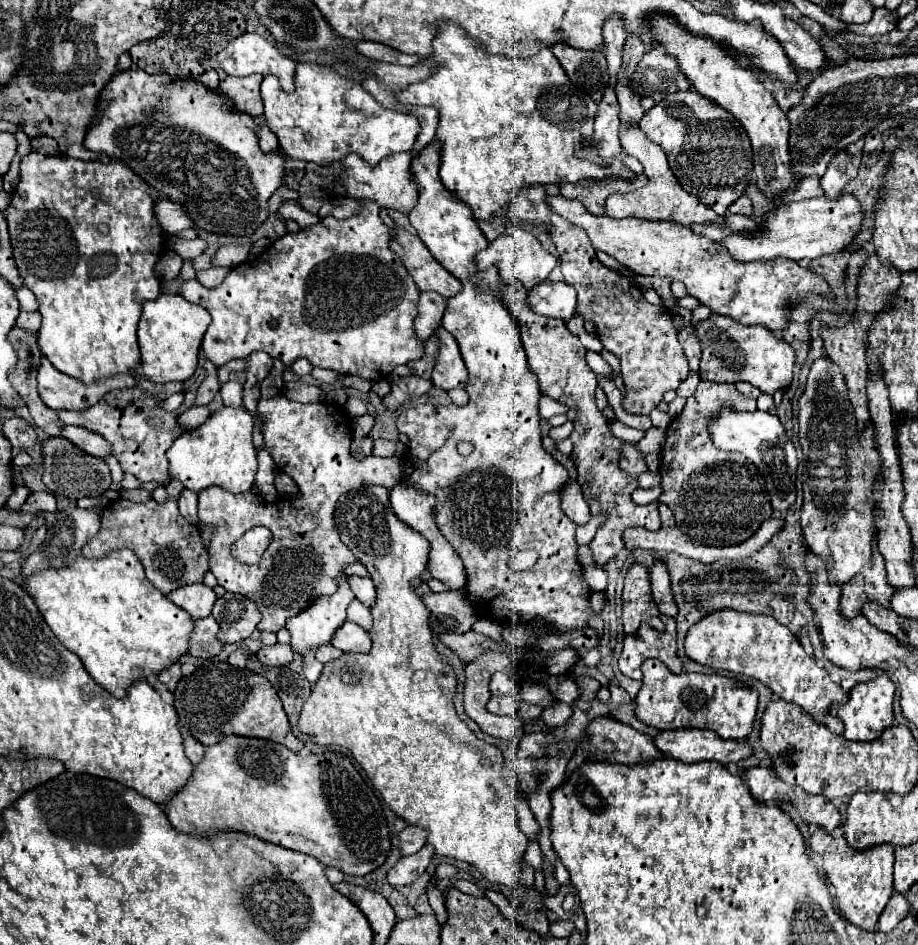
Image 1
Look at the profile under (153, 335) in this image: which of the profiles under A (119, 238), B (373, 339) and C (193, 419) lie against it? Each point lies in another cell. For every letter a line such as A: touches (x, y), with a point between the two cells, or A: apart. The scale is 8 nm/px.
A: touches (137, 331)
B: touches (204, 309)
C: apart

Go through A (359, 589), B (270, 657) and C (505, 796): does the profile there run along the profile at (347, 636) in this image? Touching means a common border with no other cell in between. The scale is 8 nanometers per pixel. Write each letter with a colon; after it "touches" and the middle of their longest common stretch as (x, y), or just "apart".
A: apart
B: apart
C: touches (363, 652)

